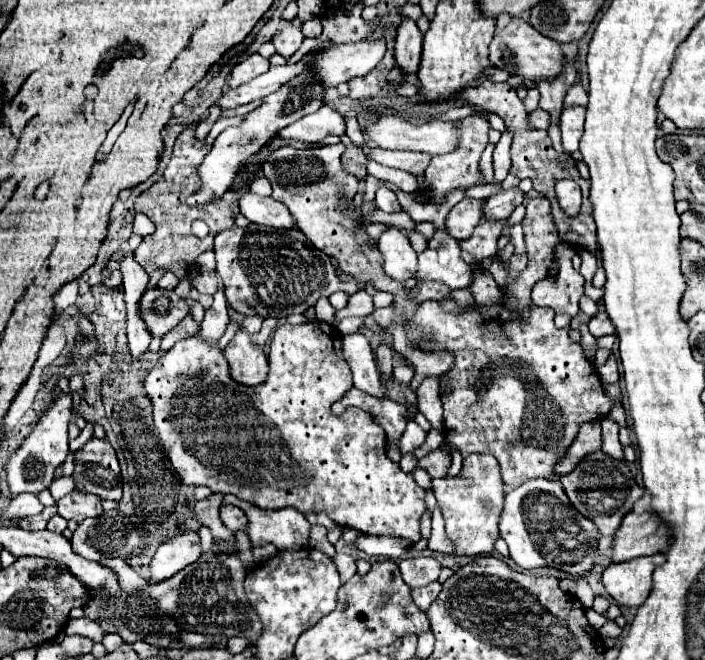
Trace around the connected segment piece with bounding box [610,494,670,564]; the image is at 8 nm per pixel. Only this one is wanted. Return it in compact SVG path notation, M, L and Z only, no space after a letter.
M644 494L624 516L612 542L612 564L662 552L668 546L666 526L650 514L650 494Z

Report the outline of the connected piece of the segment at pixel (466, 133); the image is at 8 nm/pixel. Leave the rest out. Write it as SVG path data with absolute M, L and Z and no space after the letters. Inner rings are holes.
M468 116L464 120L458 120L456 126L460 126L460 146L456 146L454 152L448 152L448 154L438 154L438 156L432 156L426 172L424 172L424 178L428 182L428 190L424 190L424 198L428 200L434 200L434 202L442 202L450 192L454 190L470 190L472 186L478 186L482 184L482 172L478 168L478 162L480 162L480 154L482 150L486 148L488 144L488 122L482 120L480 116Z

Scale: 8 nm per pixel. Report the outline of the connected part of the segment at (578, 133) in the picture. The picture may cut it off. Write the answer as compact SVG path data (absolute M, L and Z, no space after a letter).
M568 106L560 116L560 130L562 130L562 146L568 154L578 150L578 142L584 132L584 106Z

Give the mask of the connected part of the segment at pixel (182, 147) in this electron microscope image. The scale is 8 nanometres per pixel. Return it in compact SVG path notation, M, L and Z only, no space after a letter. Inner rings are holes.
M194 126L186 128L178 136L178 140L174 144L170 164L166 166L164 174L146 192L136 196L134 210L146 214L156 226L156 232L150 234L150 236L144 236L142 244L134 252L134 258L136 258L136 262L140 266L152 264L152 266L160 268L160 266L166 266L166 264L172 264L172 262L194 264L198 254L202 254L204 250L212 250L214 236L220 230L226 230L226 228L234 226L234 216L240 212L238 210L238 198L248 190L248 184L246 184L246 188L240 190L240 194L226 192L222 198L216 198L216 200L212 200L210 204L204 204L204 206L188 206L188 204L184 204L184 198L188 194L192 194L200 186L198 166L204 160L204 156L208 154L208 148L210 146L204 144L204 140L194 138ZM194 220L202 220L202 222L208 224L210 234L206 238L200 240L200 238L194 236L194 232L192 232L192 222Z

